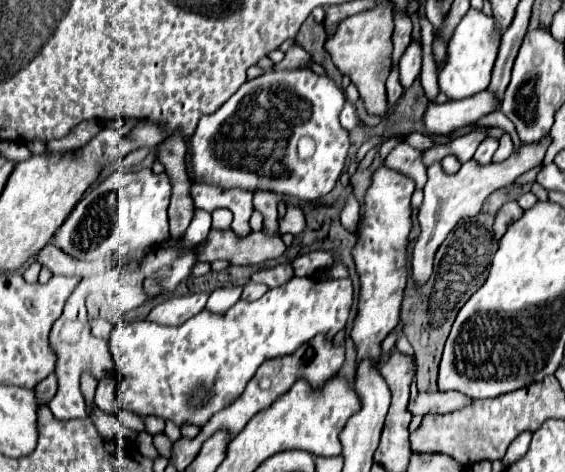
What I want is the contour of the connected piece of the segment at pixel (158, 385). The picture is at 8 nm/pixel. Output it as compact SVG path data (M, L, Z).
M291 278L287 284L283 286L277 286L273 290L267 290L259 300L255 302L247 302L247 300L239 300L237 304L233 304L225 314L213 314L213 312L207 312L207 310L201 310L197 316L189 318L185 324L181 326L161 326L161 324L155 324L155 322L147 322L147 320L139 320L139 322L131 322L123 328L117 328L111 332L111 338L109 338L109 350L111 350L111 356L113 356L113 364L115 364L115 376L117 376L117 398L121 402L121 408L125 412L135 412L137 416L159 416L163 420L171 420L175 426L183 426L183 424L195 424L195 426L205 426L209 422L209 418L213 414L217 414L219 410L227 408L229 404L233 404L233 400L237 400L247 382L253 378L253 374L257 372L257 368L265 362L265 360L271 360L271 358L279 358L279 356L285 356L285 354L291 354L293 350L297 350L301 344L309 342L315 334L325 334L329 338L333 338L339 330L345 328L347 324L347 318L349 318L349 310L351 310L351 304L353 304L353 286L351 286L351 280L349 278L341 278L341 280L329 280L329 282L323 282L323 280L317 280L317 278Z

